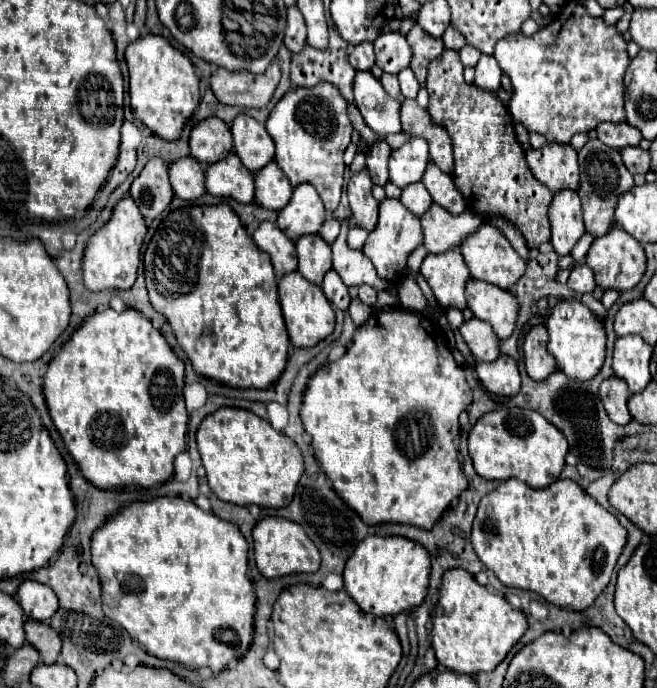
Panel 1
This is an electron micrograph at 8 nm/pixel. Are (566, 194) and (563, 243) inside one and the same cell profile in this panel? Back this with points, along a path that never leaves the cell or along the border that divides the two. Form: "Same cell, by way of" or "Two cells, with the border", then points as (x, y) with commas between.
Same cell, by way of (556, 215), (556, 241)

